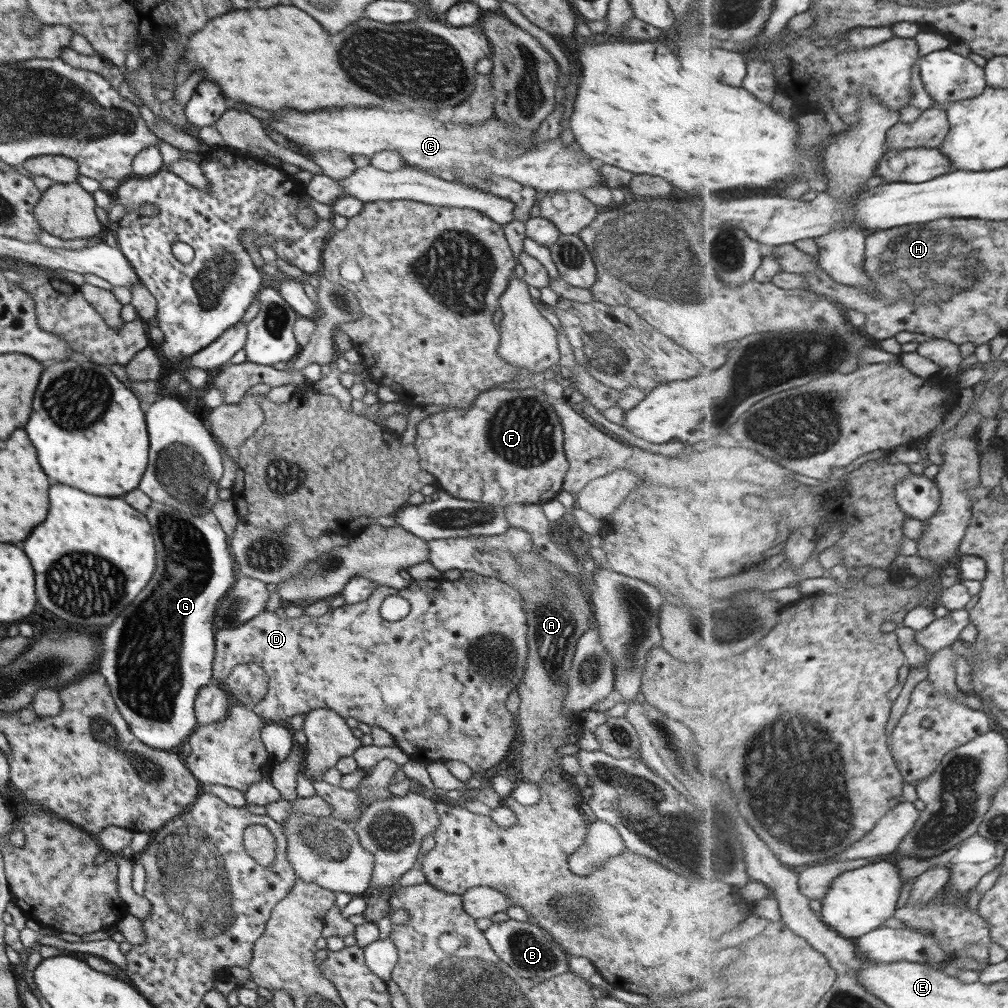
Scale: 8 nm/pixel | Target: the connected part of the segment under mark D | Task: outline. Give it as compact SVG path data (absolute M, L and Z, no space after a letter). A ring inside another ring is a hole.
M463 571L459 579L449 581L446 578L409 580L408 586L396 590L378 585L372 594L363 601L354 604L344 604L342 607L331 609L320 617L310 617L303 614L298 618L280 618L278 614L265 610L254 618L241 624L238 628L222 629L216 633L216 649L213 665L213 678L223 685L225 678L230 675L232 668L238 664L252 663L260 666L268 674L268 691L264 700L254 707L255 714L269 722L290 720L296 715L306 715L314 708L329 708L336 711L344 719L355 718L369 727L377 726L388 732L401 748L403 758L408 758L422 764L459 760L465 762L475 774L488 770L498 764L510 752L510 743L518 741L517 722L510 711L506 709L506 701L514 689L522 681L528 656L527 616L524 614L524 602L516 588L494 577L482 576L476 572ZM389 595L405 598L410 603L409 613L396 622L384 620L380 614L381 603Z

